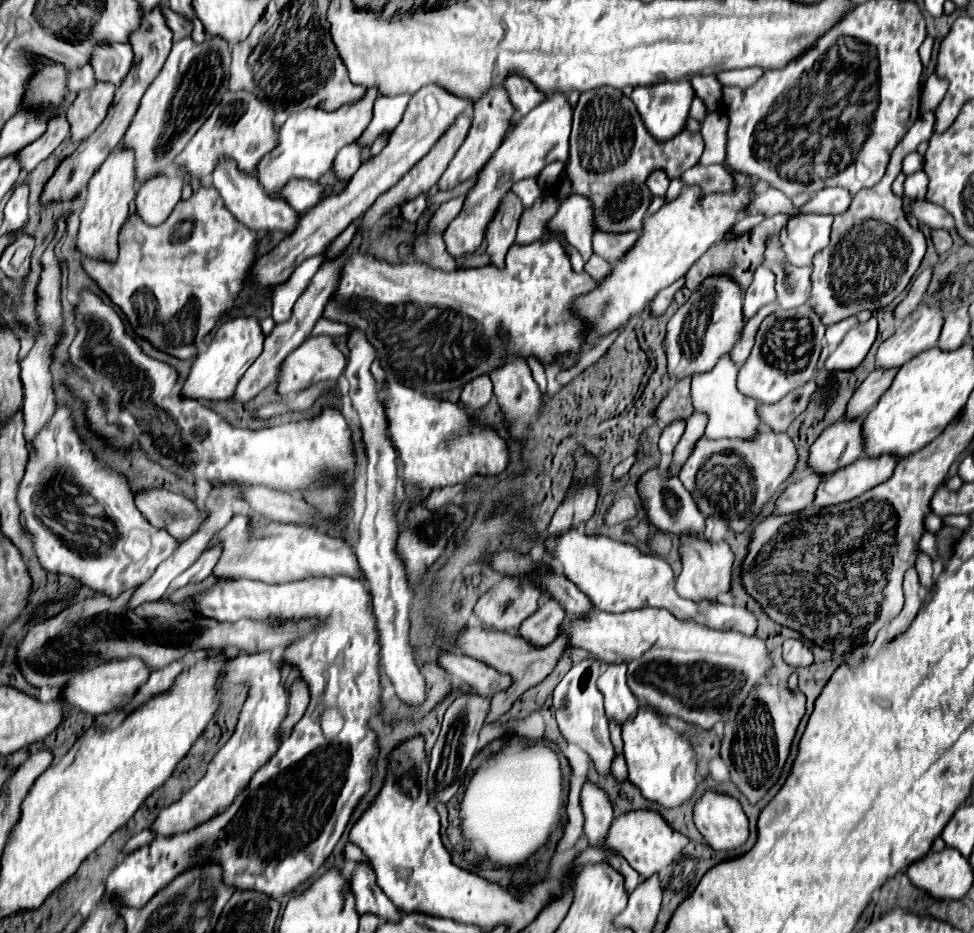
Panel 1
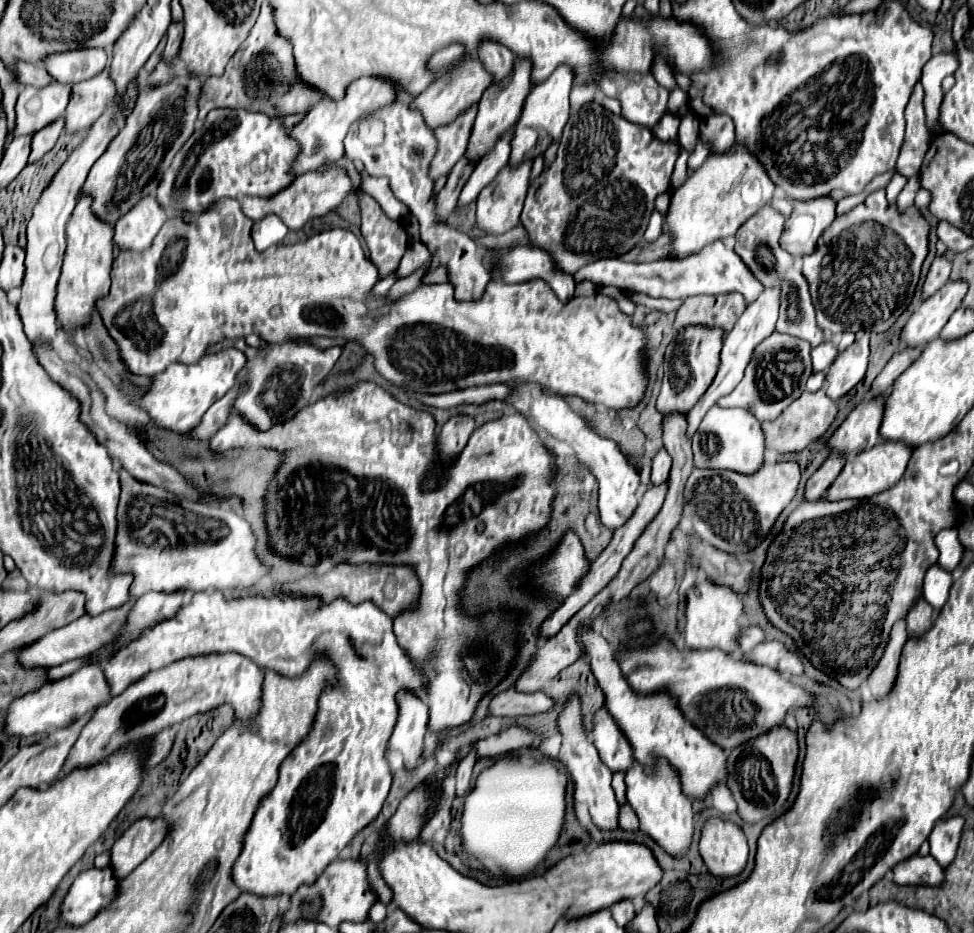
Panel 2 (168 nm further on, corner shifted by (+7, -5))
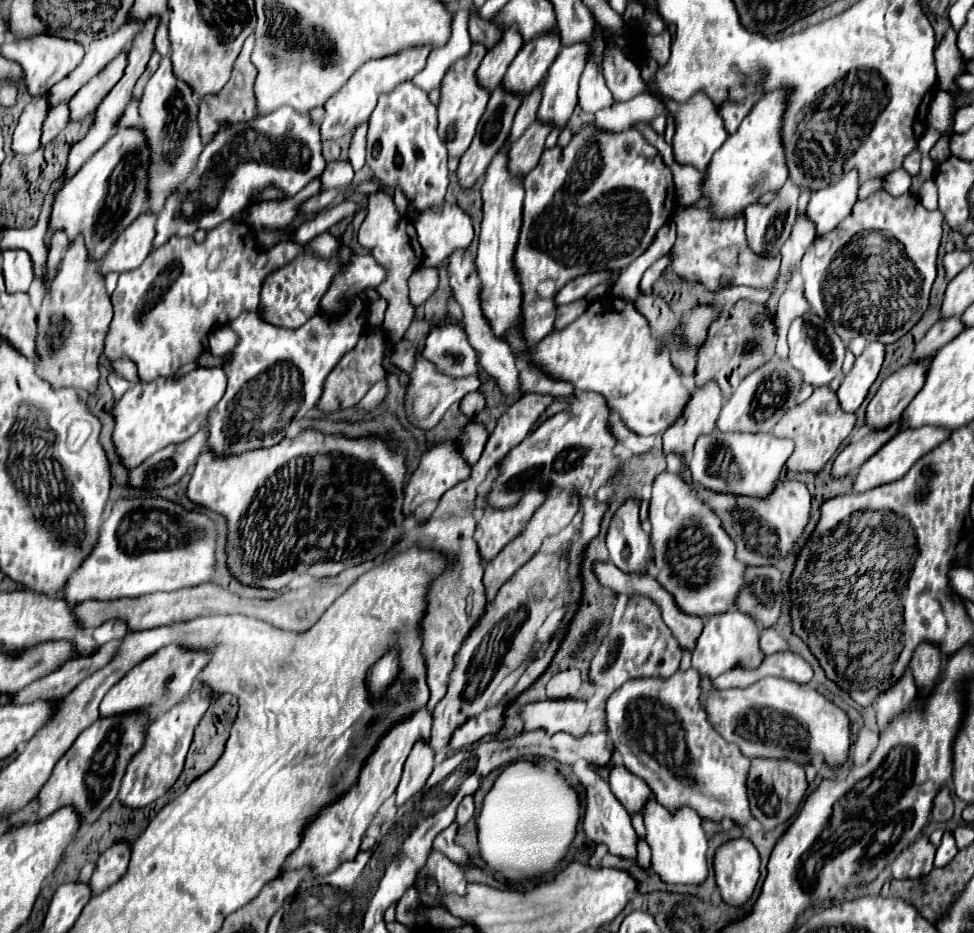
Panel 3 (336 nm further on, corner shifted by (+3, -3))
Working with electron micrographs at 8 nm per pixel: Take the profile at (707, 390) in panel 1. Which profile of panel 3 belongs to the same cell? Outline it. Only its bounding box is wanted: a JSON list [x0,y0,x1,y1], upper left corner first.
[689,431,793,497]

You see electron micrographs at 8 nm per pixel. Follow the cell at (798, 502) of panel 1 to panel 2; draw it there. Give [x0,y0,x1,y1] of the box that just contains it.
[805,453,847,501]

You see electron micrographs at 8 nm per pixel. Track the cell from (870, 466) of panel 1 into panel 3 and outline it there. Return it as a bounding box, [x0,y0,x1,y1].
[853,427,949,493]

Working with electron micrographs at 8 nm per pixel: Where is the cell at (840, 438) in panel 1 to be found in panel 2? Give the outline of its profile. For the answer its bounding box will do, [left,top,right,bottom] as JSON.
[827,395,883,455]

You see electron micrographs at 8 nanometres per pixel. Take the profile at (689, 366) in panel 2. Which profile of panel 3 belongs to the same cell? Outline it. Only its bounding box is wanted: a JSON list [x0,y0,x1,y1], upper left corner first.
[663,381,721,455]

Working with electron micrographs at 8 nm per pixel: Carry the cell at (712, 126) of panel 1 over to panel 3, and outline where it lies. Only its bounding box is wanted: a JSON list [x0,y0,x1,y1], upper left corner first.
[719,95,759,135]

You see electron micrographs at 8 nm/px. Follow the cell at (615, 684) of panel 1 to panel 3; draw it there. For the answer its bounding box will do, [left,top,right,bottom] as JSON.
[609,765,651,813]

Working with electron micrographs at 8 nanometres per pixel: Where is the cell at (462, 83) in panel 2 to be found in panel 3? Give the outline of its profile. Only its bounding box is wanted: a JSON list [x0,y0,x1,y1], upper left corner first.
[477,27,523,91]

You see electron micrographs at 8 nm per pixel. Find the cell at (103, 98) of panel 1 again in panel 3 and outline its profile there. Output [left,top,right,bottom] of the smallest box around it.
[69,53,127,121]

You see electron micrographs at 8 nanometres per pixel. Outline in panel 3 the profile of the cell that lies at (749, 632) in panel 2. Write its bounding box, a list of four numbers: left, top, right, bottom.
[761,629,787,655]

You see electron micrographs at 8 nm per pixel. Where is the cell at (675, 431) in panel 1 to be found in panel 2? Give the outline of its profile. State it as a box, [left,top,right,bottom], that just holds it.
[651,449,671,485]

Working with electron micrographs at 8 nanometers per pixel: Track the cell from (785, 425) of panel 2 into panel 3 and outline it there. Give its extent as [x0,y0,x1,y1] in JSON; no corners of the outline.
[773,387,855,473]

